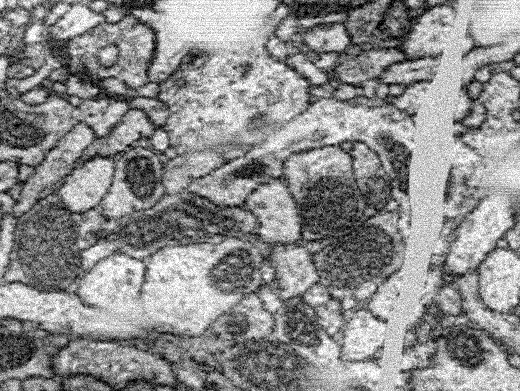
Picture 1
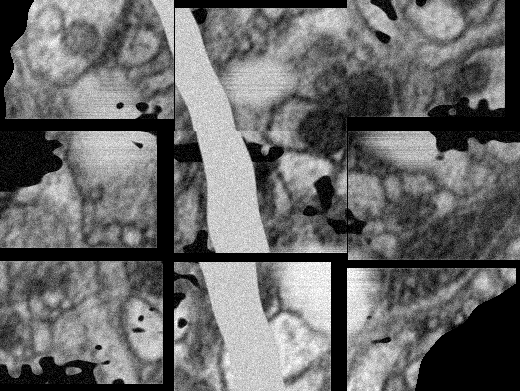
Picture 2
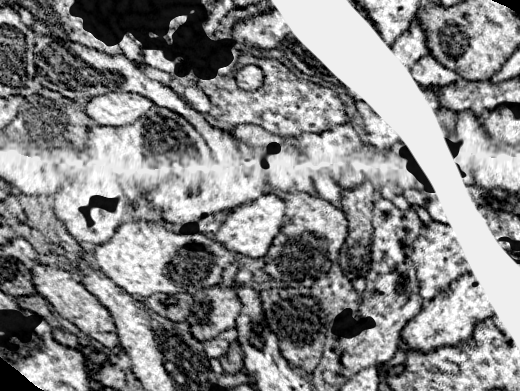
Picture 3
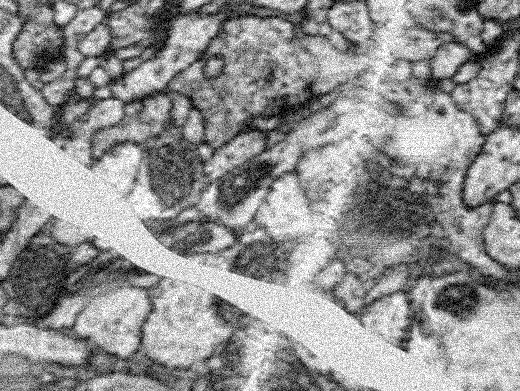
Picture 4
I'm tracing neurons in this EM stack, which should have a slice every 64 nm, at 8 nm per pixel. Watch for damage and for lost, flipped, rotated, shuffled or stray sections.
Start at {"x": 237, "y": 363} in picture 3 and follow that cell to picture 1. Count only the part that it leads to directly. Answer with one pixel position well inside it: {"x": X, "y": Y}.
{"x": 331, "y": 317}

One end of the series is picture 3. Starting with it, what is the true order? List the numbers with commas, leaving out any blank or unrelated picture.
3, 4, 2, 1

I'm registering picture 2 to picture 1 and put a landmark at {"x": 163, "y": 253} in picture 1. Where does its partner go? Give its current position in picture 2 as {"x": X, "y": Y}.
{"x": 281, "y": 288}

